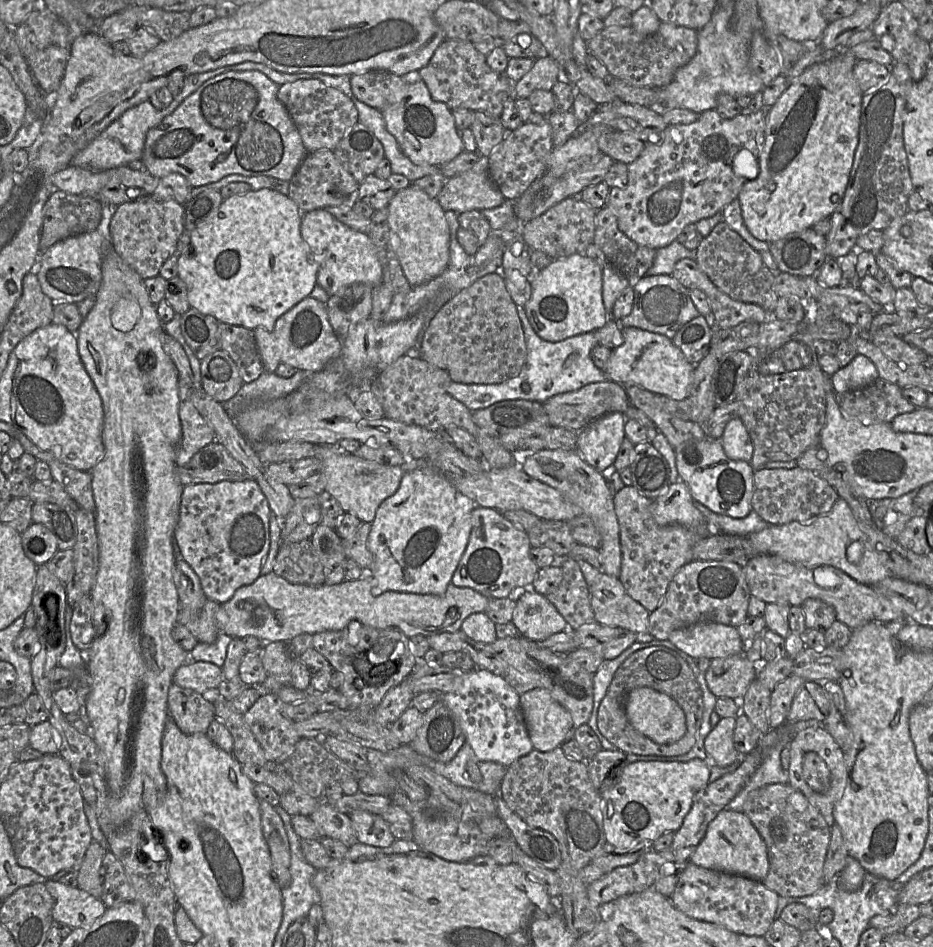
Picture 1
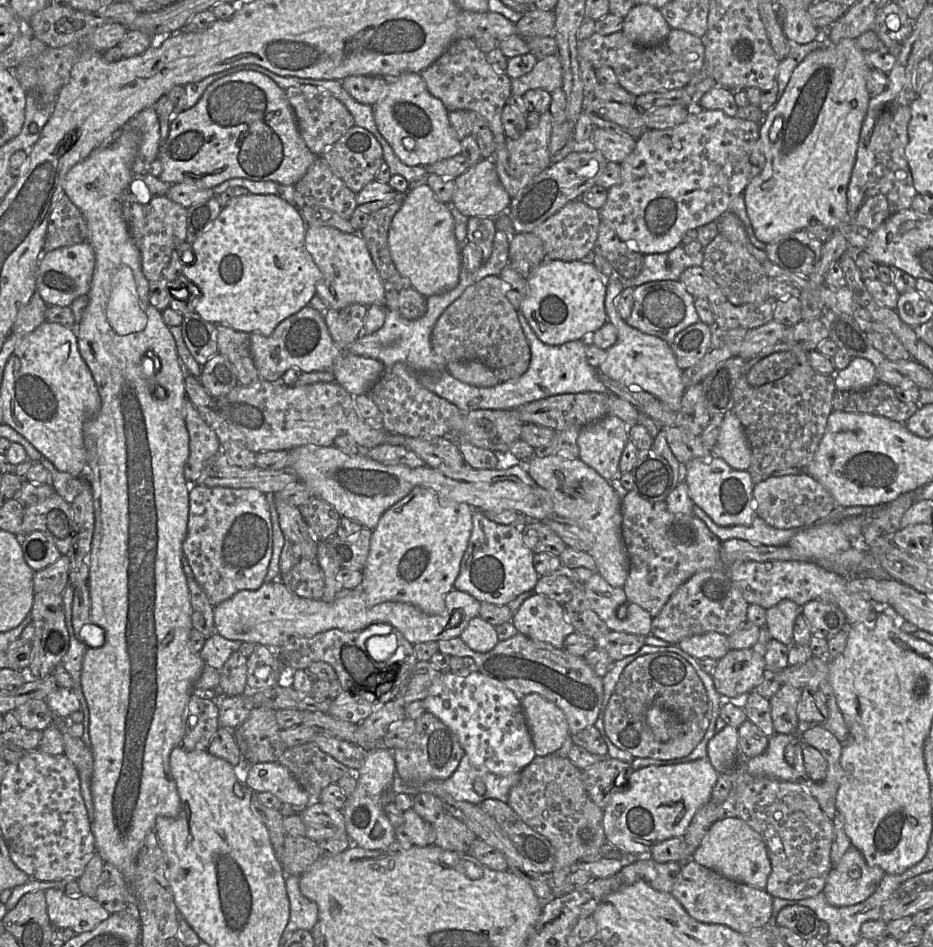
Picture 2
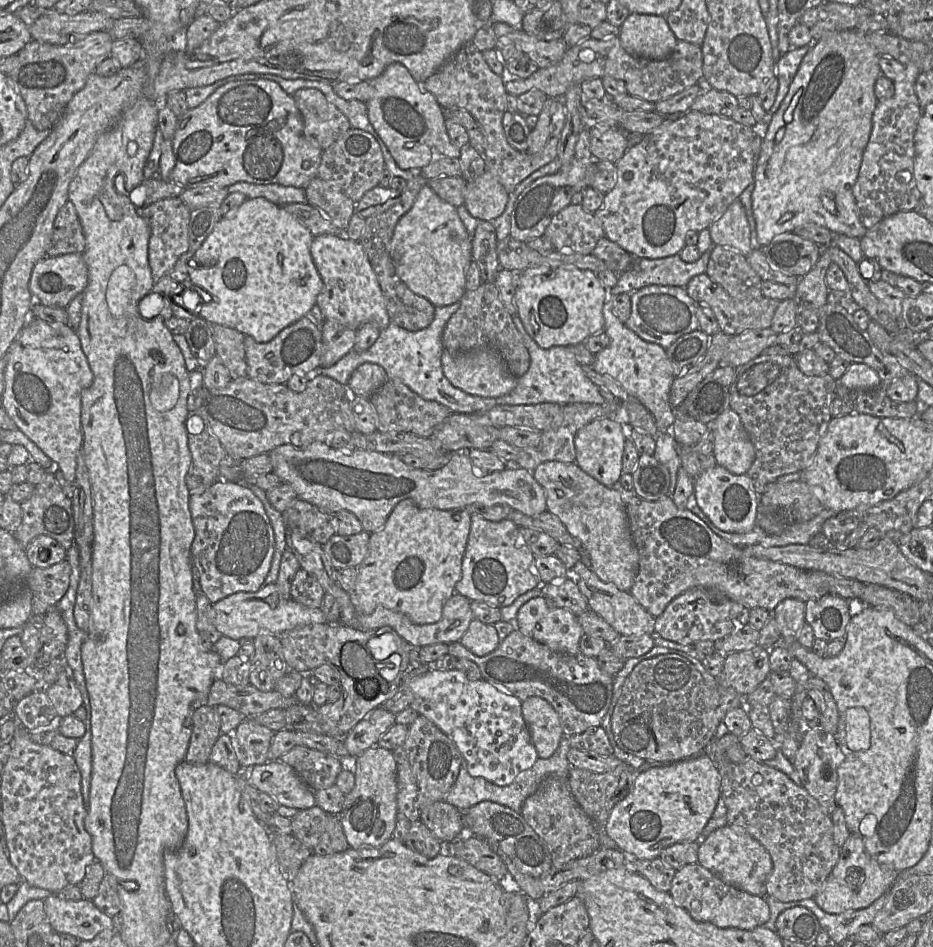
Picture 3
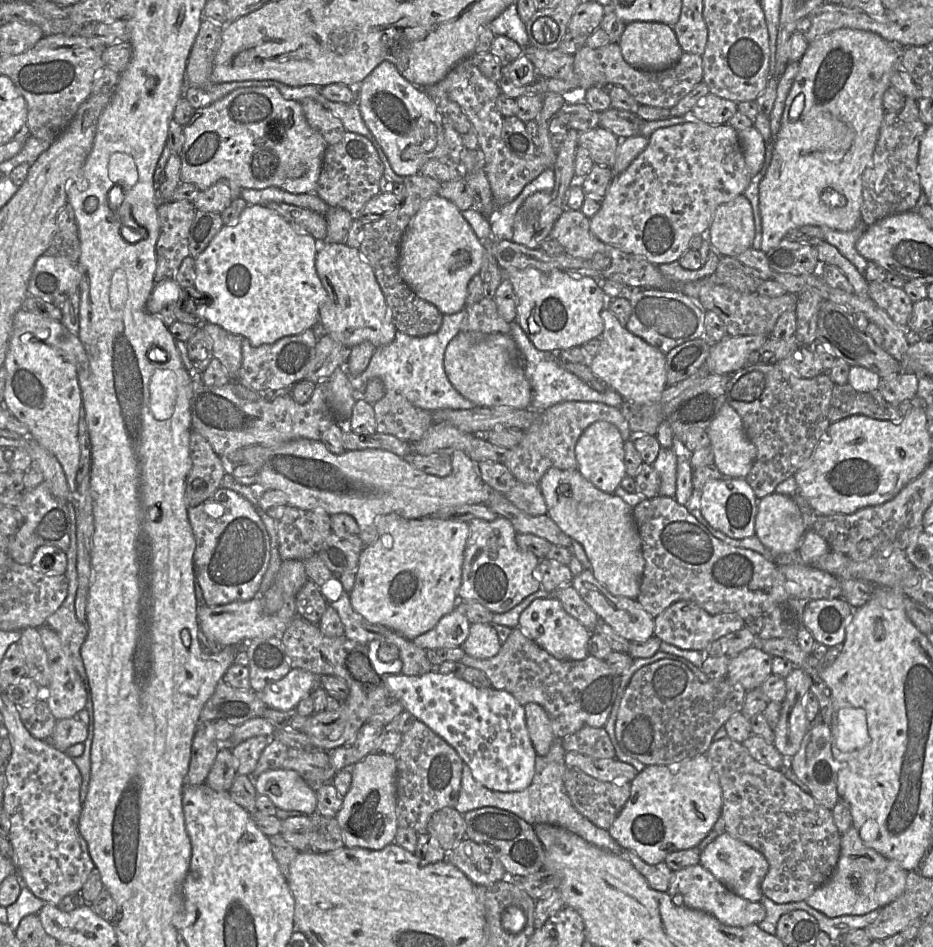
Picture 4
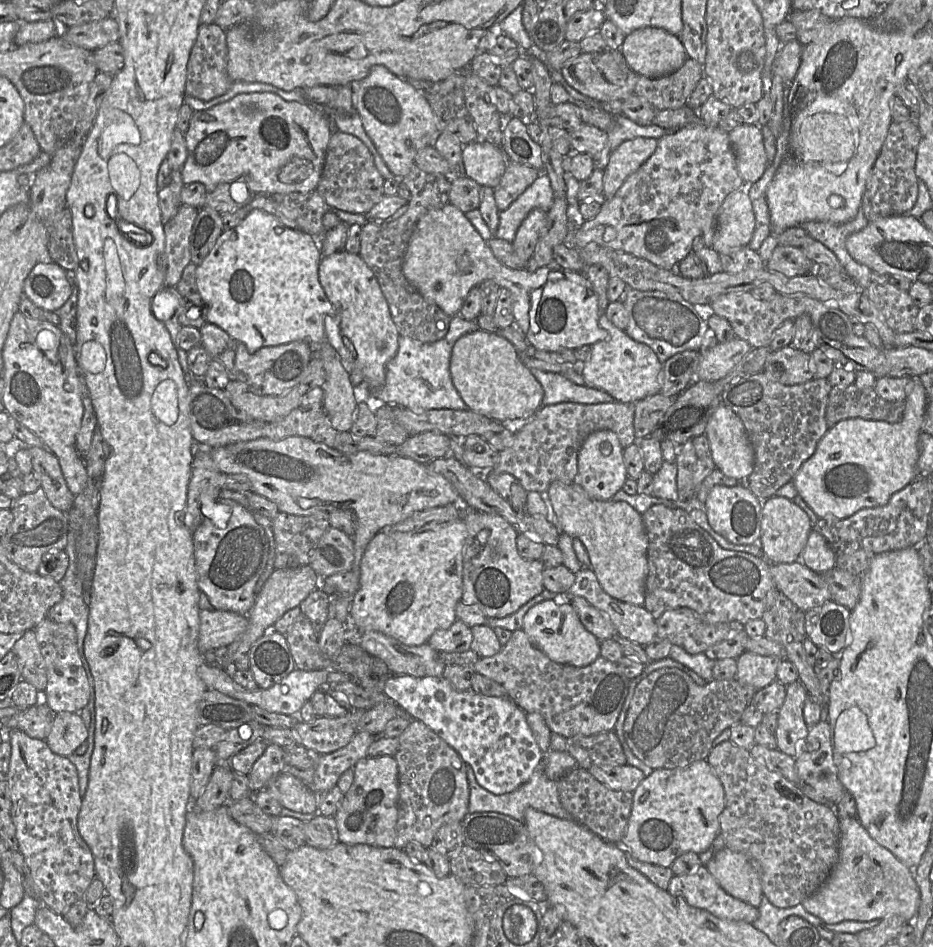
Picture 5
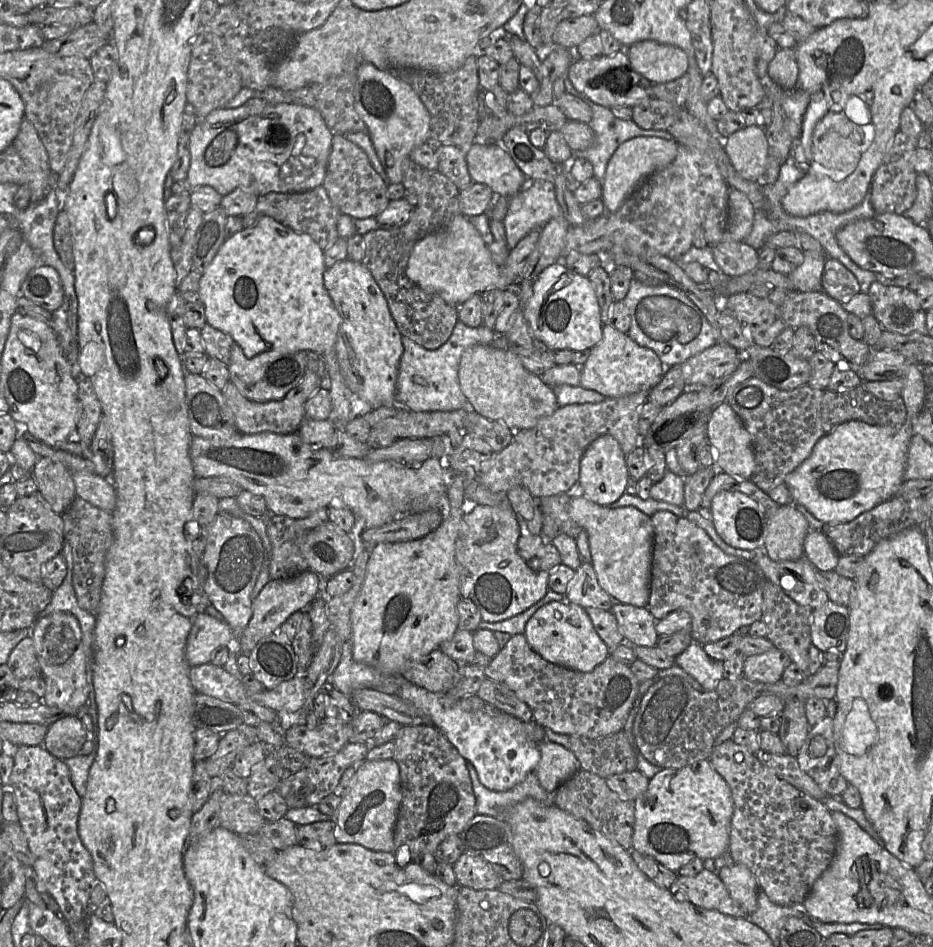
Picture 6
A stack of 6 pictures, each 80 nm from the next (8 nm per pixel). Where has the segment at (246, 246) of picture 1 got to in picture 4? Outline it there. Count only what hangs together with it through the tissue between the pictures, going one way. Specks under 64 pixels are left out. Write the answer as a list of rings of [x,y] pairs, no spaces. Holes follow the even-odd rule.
[[[260,204],[247,205],[236,224],[224,225],[195,259],[195,288],[210,298],[202,301],[203,318],[248,339],[255,347],[315,328],[319,308],[327,300],[315,265],[319,242],[310,234],[299,232],[274,210]]]

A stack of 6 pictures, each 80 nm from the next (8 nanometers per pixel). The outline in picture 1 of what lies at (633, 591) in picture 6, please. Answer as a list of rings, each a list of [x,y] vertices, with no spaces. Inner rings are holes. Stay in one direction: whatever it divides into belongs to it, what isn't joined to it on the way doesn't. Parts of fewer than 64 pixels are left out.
[[[546,448],[540,451],[525,451],[525,457],[523,470],[529,476],[558,490],[566,500],[579,506],[583,515],[592,519],[602,537],[602,545],[599,548],[601,571],[619,578],[622,564],[620,527],[615,512],[614,494],[604,475],[588,464],[577,450]]]

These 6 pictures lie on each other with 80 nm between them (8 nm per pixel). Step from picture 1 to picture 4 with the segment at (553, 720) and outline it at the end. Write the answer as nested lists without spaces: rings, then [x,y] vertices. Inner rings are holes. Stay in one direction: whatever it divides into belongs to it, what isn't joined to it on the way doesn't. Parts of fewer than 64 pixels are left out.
[[[535,702],[525,704],[524,712],[527,729],[536,753],[540,756],[547,755],[551,745],[557,738],[553,732],[547,712]]]

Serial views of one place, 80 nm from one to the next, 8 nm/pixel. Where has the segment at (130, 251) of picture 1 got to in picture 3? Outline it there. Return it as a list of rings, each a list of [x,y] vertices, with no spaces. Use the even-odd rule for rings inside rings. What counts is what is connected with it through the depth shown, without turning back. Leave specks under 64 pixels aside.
[[[180,197],[158,200],[148,206],[137,207],[138,214],[149,224],[151,233],[148,245],[148,259],[153,282],[158,282],[173,269],[181,255],[189,250],[189,222],[191,209]]]

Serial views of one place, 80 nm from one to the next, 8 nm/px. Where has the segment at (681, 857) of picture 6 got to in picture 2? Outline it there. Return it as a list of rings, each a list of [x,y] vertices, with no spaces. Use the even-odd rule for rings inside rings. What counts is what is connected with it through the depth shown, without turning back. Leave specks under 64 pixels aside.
[[[708,757],[634,770],[626,785],[614,791],[604,809],[607,842],[641,855],[651,854],[652,848],[661,841],[683,837],[695,813],[711,800],[718,774]]]

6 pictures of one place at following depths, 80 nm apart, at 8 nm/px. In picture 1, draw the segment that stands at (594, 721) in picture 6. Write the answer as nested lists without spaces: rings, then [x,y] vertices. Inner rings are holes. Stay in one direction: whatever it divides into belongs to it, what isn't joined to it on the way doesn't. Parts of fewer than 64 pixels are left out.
[[[463,630],[455,633],[439,633],[427,637],[430,647],[442,652],[467,652],[477,669],[485,669],[504,678],[519,695],[535,689],[545,688],[552,697],[571,714],[574,728],[587,724],[594,703],[593,675],[577,662],[570,660],[567,654],[559,654],[540,647],[537,641],[522,635],[497,639],[493,643],[477,642],[468,637]]]

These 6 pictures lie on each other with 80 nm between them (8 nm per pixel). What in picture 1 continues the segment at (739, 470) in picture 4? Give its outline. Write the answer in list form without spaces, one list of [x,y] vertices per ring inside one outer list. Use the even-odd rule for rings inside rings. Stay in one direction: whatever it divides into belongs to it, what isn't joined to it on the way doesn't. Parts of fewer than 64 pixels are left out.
[[[740,418],[730,420],[720,439],[725,455],[735,461],[750,462],[753,444]]]

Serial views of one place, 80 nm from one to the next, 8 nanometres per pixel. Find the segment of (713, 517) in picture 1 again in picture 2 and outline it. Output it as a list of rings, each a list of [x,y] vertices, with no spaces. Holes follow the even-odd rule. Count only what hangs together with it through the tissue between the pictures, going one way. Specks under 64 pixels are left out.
[[[697,505],[692,509],[693,514],[701,519],[719,540],[741,539],[753,544],[767,546],[787,545],[790,539],[802,528],[779,529],[767,524],[761,517],[755,515],[749,526],[722,527],[714,523],[711,518]]]

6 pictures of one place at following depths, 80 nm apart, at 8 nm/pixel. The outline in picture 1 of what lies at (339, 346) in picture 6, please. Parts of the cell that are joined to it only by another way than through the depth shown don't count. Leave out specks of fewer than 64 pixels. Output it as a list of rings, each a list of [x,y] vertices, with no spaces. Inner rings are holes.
[[[321,208],[303,213],[301,235],[319,266],[317,284],[329,296],[353,283],[365,283],[373,287],[383,283],[382,266],[367,233],[351,229]]]

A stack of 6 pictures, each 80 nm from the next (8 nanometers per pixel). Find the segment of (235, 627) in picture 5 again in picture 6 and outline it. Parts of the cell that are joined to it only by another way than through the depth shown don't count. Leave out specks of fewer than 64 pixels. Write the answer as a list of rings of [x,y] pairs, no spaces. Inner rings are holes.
[[[202,612],[187,637],[185,657],[191,667],[196,667],[209,663],[218,649],[233,643],[234,633],[229,624]]]

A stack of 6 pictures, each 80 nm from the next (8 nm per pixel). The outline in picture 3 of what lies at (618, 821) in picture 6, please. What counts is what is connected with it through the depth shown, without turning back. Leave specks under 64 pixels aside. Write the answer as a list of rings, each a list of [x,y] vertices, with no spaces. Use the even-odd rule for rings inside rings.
[[[622,763],[614,770],[597,773],[570,766],[569,788],[595,825],[606,825],[613,807],[632,789],[639,770]]]

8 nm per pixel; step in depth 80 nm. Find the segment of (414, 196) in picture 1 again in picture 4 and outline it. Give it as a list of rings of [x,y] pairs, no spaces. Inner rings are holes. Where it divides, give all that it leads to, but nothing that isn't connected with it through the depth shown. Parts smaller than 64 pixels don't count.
[[[439,195],[429,198],[410,221],[403,235],[399,274],[421,299],[433,304],[443,315],[466,308],[467,288],[471,278],[479,274],[484,246],[462,211]]]

